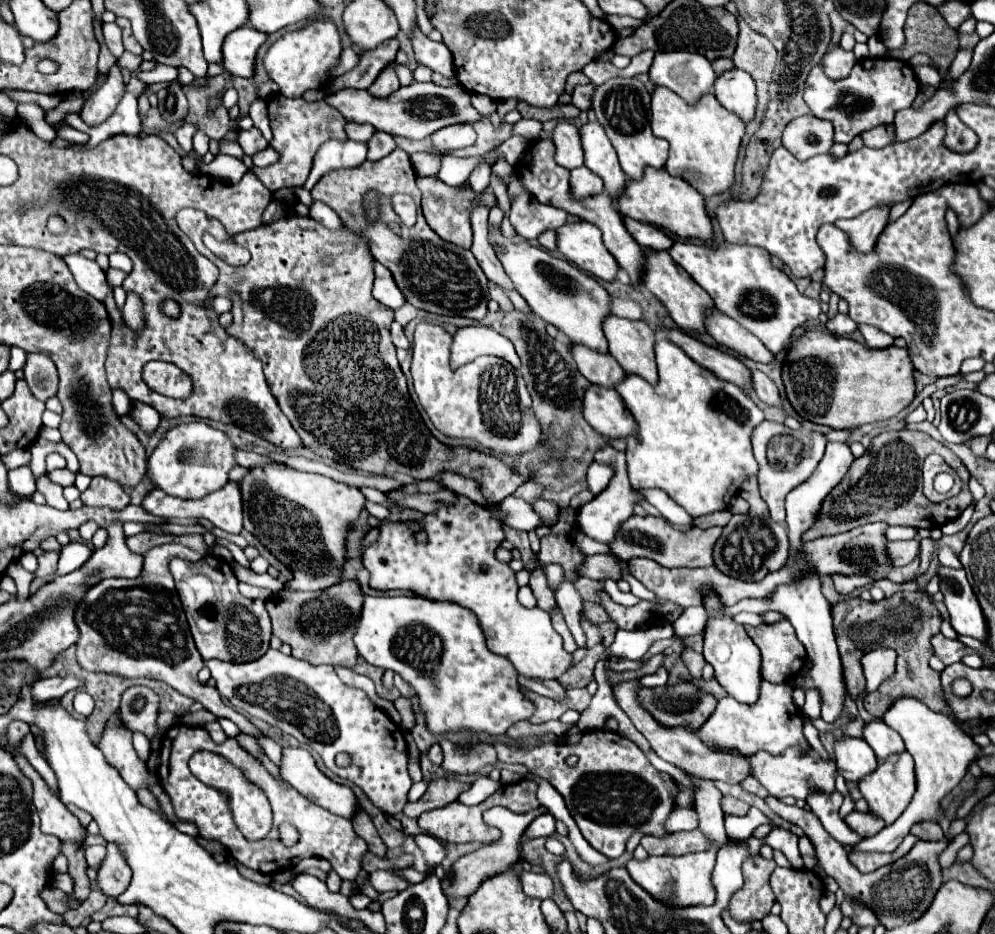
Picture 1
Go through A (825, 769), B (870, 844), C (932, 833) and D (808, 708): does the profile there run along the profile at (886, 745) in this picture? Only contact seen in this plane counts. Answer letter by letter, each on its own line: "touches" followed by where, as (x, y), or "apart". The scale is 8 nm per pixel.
A: apart
B: touches (896, 731)
C: apart
D: apart

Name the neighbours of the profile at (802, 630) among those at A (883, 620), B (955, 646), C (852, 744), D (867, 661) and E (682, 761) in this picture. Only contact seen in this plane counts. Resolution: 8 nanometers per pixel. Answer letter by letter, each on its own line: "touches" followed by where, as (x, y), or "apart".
A: touches (837, 649)
B: apart
C: apart
D: apart
E: apart

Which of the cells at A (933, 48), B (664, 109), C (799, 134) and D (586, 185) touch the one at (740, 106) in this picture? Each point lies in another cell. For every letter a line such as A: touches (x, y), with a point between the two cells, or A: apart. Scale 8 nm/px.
A: apart
B: touches (728, 109)
C: apart
D: apart

